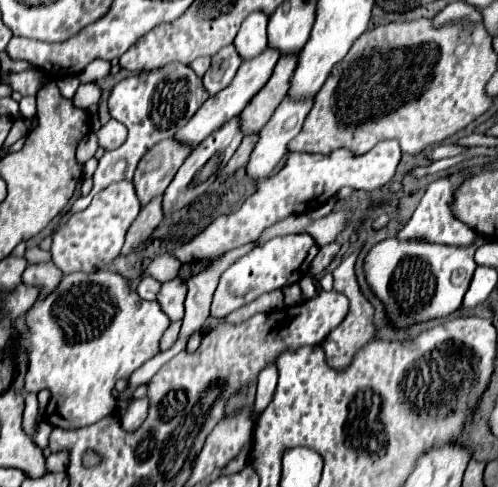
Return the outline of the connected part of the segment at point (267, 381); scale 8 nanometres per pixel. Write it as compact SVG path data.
M266 366L266 370L262 370L260 378L258 378L258 392L256 392L256 404L254 404L254 412L252 412L252 420L258 418L264 408L268 406L268 402L272 400L272 394L274 394L274 388L276 388L276 380L278 380L278 374L276 374L276 366Z

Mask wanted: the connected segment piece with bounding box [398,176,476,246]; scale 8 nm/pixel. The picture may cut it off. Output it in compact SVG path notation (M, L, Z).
M450 176L450 178L440 178L432 182L420 200L418 208L414 210L410 222L398 232L400 240L420 240L420 242L430 242L430 244L446 244L446 246L472 246L476 242L476 232L468 228L464 222L454 218L454 212L450 210L452 202L452 192L460 184L462 176Z

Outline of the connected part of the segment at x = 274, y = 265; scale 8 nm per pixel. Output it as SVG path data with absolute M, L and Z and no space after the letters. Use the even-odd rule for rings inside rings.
M308 234L278 236L278 238L268 240L266 244L250 250L246 256L238 258L220 276L218 288L216 288L214 298L212 298L212 316L222 318L224 314L230 314L230 312L242 308L244 304L252 302L254 298L258 298L264 292L272 292L272 290L278 290L278 288L284 288L288 284L298 282L306 274L316 252L318 252L318 246L312 240L312 236L308 236Z

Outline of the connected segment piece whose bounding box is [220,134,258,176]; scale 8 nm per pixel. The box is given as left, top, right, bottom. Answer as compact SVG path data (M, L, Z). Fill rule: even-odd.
M254 134L254 136L244 136L240 148L238 148L238 150L234 152L234 156L228 160L228 164L226 164L226 168L220 172L220 176L230 176L230 174L234 174L238 168L246 166L246 162L248 162L248 158L250 158L250 152L252 152L252 146L254 146L256 138L258 138L258 134Z

